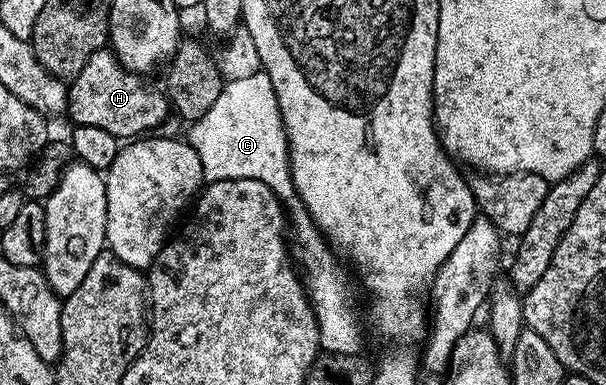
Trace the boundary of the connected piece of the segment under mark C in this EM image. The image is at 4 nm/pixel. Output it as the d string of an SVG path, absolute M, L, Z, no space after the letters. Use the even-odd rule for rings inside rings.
M261 70L250 74L249 77L227 81L222 94L210 106L210 110L199 120L193 121L189 128L186 140L200 156L203 179L207 183L233 180L234 178L250 178L262 182L274 191L275 196L285 207L287 214L286 240L290 245L290 255L295 267L302 273L304 290L308 293L308 300L314 310L314 318L318 322L321 349L334 356L357 355L363 349L360 347L364 344L364 336L360 333L360 320L356 317L355 310L352 309L352 292L348 289L348 276L344 273L343 268L345 265L341 263L337 253L324 239L323 234L310 218L309 211L306 210L299 194L297 194L293 178L289 174L288 136L285 134L281 122L280 107L277 104L277 96L274 94L273 83L270 82L269 75Z

